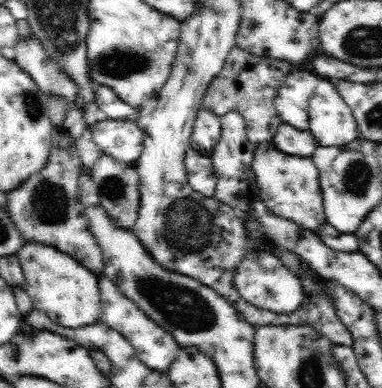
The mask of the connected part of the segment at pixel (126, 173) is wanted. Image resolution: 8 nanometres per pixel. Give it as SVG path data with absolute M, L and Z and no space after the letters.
M102 153L95 164L88 168L88 174L98 191L101 207L111 217L111 220L119 227L133 230L140 208L140 180L135 166L130 166Z

